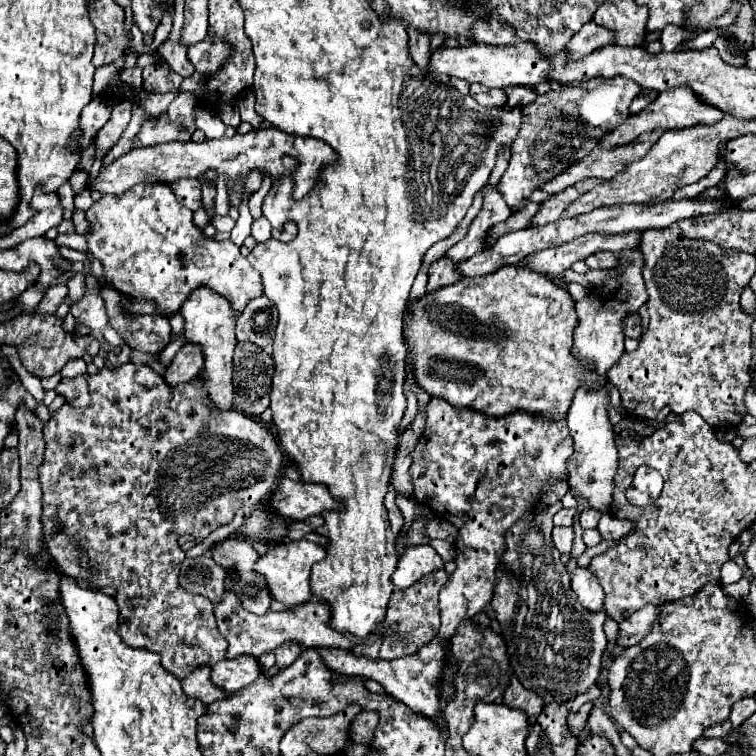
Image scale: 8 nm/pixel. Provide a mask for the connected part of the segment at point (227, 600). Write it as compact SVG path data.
M223 596L219 604L215 604L215 616L219 632L227 638L227 658L237 658L241 654L253 654L261 656L265 652L273 652L281 644L297 642L301 648L343 648L353 650L357 644L361 644L361 638L337 632L331 622L331 608L325 602L313 600L309 604L291 608L287 612L267 612L265 616L253 616L253 612L245 612L241 608L241 602L235 596Z

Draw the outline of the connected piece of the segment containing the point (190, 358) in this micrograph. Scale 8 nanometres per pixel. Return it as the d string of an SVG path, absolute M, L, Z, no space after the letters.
M187 342L173 358L171 366L167 368L165 380L173 386L181 382L189 382L193 376L197 376L203 370L203 364L205 364L205 356L201 346Z

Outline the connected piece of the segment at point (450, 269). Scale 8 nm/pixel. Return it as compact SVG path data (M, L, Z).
M441 256L439 260L435 260L429 266L429 284L427 284L427 292L449 286L453 282L459 282L463 278L463 274L457 270L457 262L453 262L449 256Z

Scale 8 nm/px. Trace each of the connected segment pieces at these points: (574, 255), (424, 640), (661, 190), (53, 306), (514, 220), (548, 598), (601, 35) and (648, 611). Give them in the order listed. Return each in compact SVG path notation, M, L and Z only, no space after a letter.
M625 232L617 236L583 236L583 240L573 240L573 244L561 244L557 248L547 248L543 252L535 252L521 260L523 266L549 276L559 276L561 272L569 270L573 262L585 260L593 252L609 250L609 252L623 252L637 246L637 232Z
M437 570L437 572L429 574L425 578L425 582L417 582L411 588L401 590L399 598L389 600L385 622L393 628L393 632L383 638L383 646L379 650L379 656L383 660L395 660L395 658L413 654L437 636L437 632L439 632L439 598L437 596L445 582L447 582L445 570Z
M731 114L715 126L693 126L693 128L679 128L667 130L647 152L647 156L639 162L629 164L625 172L599 184L597 188L585 192L577 202L573 202L563 216L577 216L583 212L591 212L599 206L615 206L615 204L653 204L661 200L669 200L673 192L685 184L693 184L709 174L715 168L719 150L725 142L743 134L743 120Z
M57 284L53 286L45 298L39 302L39 306L35 308L35 314L55 314L55 310L59 308L59 304L65 300L67 296L67 286L65 284Z
M529 202L527 206L521 208L521 212L515 212L513 216L509 216L509 220L493 226L489 230L489 242L495 242L497 238L501 238L503 234L507 232L513 232L513 230L521 230L521 228L527 228L531 226L533 222L533 216L541 210L541 204L539 202Z
M561 502L549 506L547 512L535 510L533 514L525 516L521 524L517 524L513 530L507 532L507 552L501 558L501 562L507 564L507 570L515 572L517 580L501 580L495 586L495 596L491 602L491 606L497 612L497 620L501 624L501 634L507 640L515 674L519 676L521 684L537 692L545 700L545 704L553 700L571 700L577 694L585 692L599 678L601 656L607 646L603 634L603 622L607 620L607 614L605 612L593 614L581 608L575 592L571 590L571 576L567 574L565 564L561 562L561 554L551 542L551 530L553 530L551 516L559 508L563 508Z
M587 22L579 32L577 36L573 36L573 40L567 44L567 52L569 56L573 56L573 60L579 60L581 56L587 56L589 52L609 44L615 40L615 34L613 30L609 28L603 28L595 22Z
M647 604L645 608L637 610L629 620L623 620L619 624L619 646L633 646L641 642L653 628L653 624L661 618L661 606L659 604Z

